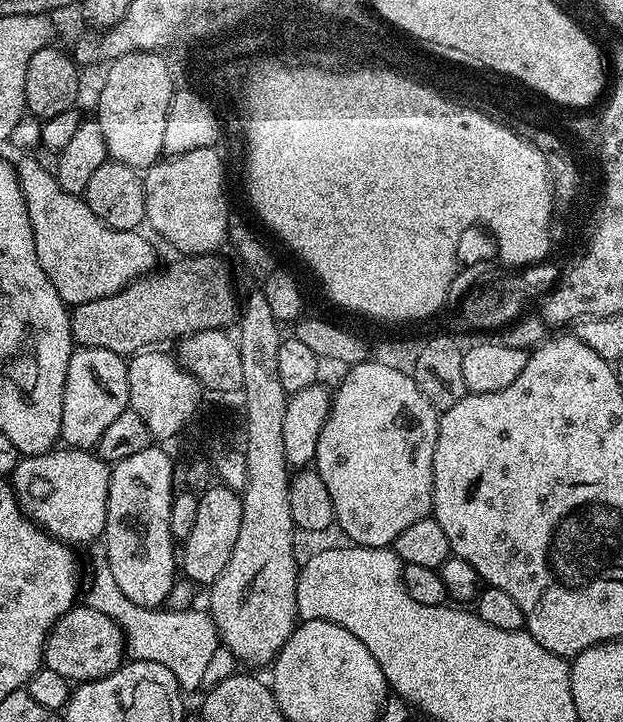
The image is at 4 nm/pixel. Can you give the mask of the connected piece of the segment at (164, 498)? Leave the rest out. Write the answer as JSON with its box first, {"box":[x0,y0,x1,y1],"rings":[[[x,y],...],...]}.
{"box":[102,445,178,609],"rings":[[[149,445],[146,450],[120,459],[111,467],[110,490],[107,492],[107,522],[102,545],[107,552],[112,575],[121,591],[137,606],[159,609],[163,607],[178,576],[178,556],[174,554],[176,541],[170,534],[170,506],[174,486],[174,466],[163,447]]]}

